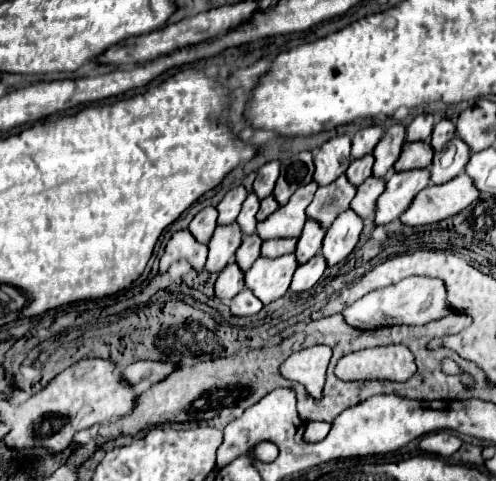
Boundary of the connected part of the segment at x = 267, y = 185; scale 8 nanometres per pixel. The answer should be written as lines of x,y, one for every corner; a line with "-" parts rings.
270,161
258,169
258,177
254,181
254,193
258,195
258,199
264,199
272,193
278,175
280,175
280,161

